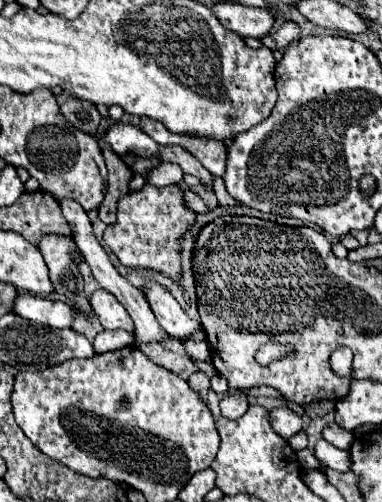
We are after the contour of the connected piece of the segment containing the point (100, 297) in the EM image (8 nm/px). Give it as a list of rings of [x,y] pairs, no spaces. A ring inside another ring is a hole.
[[[97,288],[93,294],[91,294],[91,306],[99,318],[99,322],[103,324],[103,328],[107,330],[117,330],[117,328],[123,328],[127,330],[133,340],[135,340],[135,326],[133,326],[133,320],[131,316],[127,314],[127,310],[123,308],[123,304],[111,296],[111,292],[103,290],[103,288]]]

